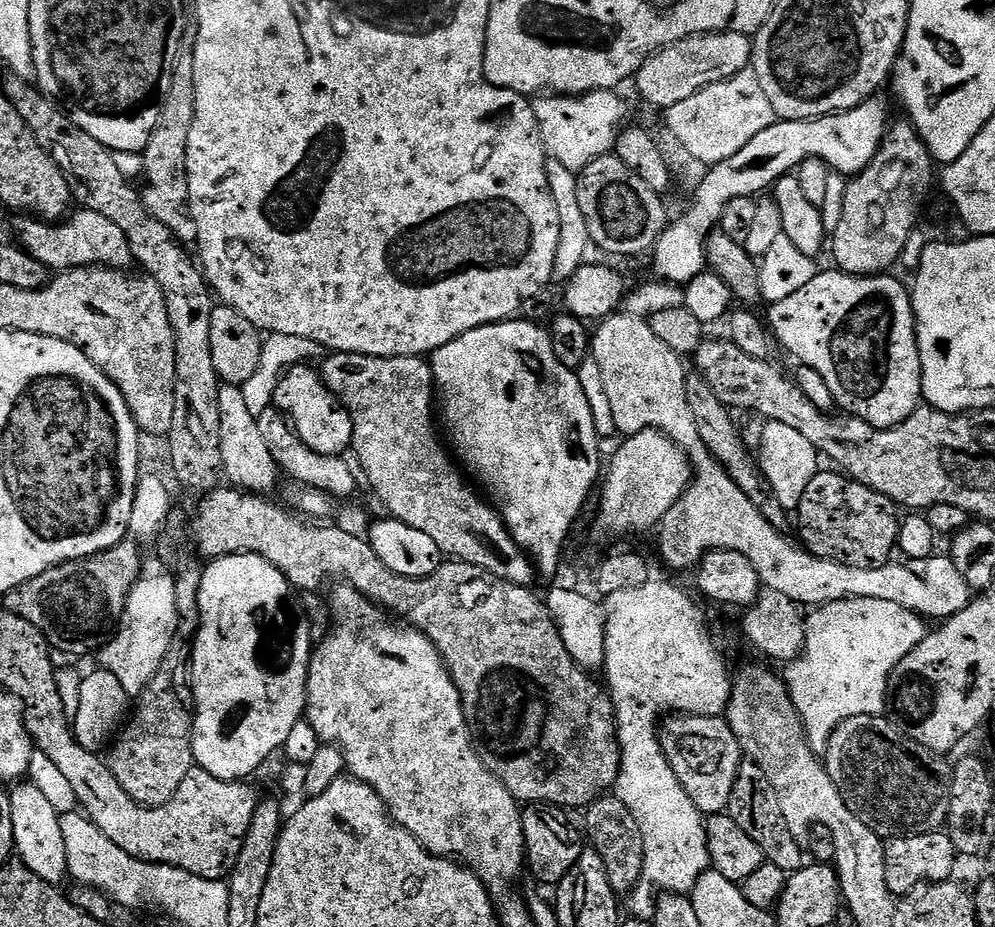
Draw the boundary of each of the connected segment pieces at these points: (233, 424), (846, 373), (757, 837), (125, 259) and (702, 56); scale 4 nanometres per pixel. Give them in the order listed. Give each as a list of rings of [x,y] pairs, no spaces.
[[[221,383],[218,394],[218,422],[220,423],[220,441],[222,442],[223,475],[229,485],[253,494],[272,494],[276,483],[282,480],[280,467],[276,464],[266,438],[262,438],[256,421],[257,413],[252,412],[253,405],[246,398],[243,387],[238,384]]]
[[[839,270],[817,271],[816,277],[790,298],[771,305],[766,324],[781,349],[785,348],[796,362],[822,374],[830,394],[841,413],[856,416],[875,428],[893,428],[922,404],[922,362],[916,341],[916,315],[912,309],[909,285],[895,280],[892,274],[851,276]]]
[[[745,759],[738,770],[738,778],[734,782],[734,794],[730,794],[727,815],[742,826],[742,831],[750,834],[751,840],[762,850],[765,861],[778,870],[786,873],[797,872],[805,867],[806,852],[801,844],[790,834],[790,826],[786,826],[786,818],[782,814],[782,806],[778,802],[778,793],[774,791],[774,786],[766,774],[754,761]]]
[[[80,208],[59,222],[49,222],[24,214],[14,224],[18,243],[25,252],[29,252],[38,262],[42,262],[53,273],[66,274],[71,268],[95,268],[103,266],[117,270],[128,270],[133,267],[132,251],[126,242],[126,234],[110,222],[103,214],[94,214],[94,210]]]
[[[701,32],[687,36],[652,53],[636,71],[634,85],[646,103],[667,110],[706,86],[729,80],[745,71],[752,63],[752,41],[753,37],[737,32]]]

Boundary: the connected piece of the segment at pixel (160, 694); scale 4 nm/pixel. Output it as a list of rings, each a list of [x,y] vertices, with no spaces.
[[[173,643],[172,649],[158,666],[154,678],[150,678],[150,682],[140,693],[126,727],[115,737],[107,753],[109,756],[106,756],[108,769],[114,774],[114,778],[118,778],[126,794],[130,794],[130,798],[134,798],[139,804],[145,804],[147,808],[157,808],[170,802],[170,798],[174,798],[186,774],[190,774],[194,766],[192,758],[194,705],[190,648],[187,643],[185,645],[180,643]]]

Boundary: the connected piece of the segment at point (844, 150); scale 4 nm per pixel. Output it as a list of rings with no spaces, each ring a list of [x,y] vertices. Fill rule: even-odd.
[[[873,98],[845,112],[835,112],[833,116],[819,116],[817,120],[777,119],[775,124],[766,126],[766,130],[750,138],[738,154],[705,171],[708,173],[701,178],[688,212],[682,213],[677,220],[675,217],[656,241],[655,275],[661,281],[686,286],[699,272],[705,271],[704,244],[711,232],[717,231],[722,210],[734,202],[734,198],[755,197],[756,192],[764,192],[767,188],[769,191],[781,176],[789,175],[811,156],[826,161],[833,173],[854,177],[876,157],[889,124],[883,102]]]

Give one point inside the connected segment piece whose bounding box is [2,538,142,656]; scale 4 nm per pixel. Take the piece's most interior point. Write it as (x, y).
(78, 605)

